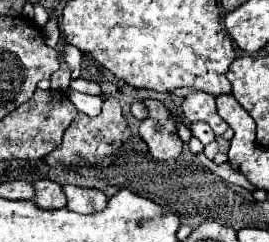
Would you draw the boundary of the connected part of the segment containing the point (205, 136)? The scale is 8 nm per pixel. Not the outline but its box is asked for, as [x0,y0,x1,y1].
[191,121,215,145]

